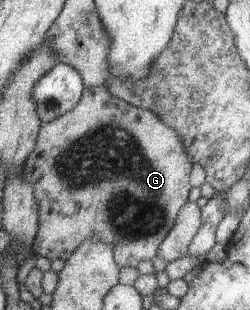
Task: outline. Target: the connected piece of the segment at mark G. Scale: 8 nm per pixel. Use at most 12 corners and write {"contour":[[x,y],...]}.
{"contour":[[86,87],[23,176],[34,255],[159,255],[193,162],[157,114]]}

